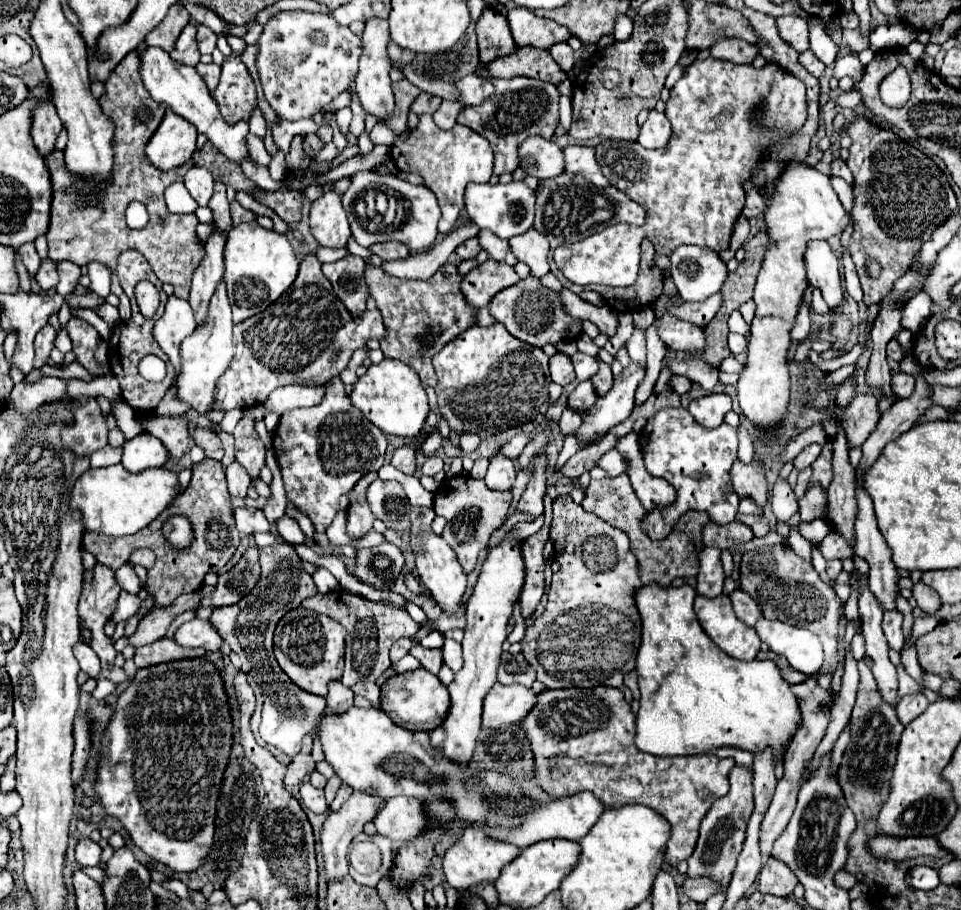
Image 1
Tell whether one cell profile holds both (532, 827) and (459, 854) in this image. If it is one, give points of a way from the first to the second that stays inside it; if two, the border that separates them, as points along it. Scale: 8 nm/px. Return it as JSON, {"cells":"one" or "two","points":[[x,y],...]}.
{"cells":"two","points":[[482,828],[484,833],[487,833],[495,840],[510,842],[523,848]]}

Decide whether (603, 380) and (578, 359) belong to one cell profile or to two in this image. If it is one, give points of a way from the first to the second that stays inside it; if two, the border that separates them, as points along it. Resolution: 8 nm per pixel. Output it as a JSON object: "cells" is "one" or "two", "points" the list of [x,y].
{"cells":"two","points":[[590,380],[592,379],[592,377],[594,377],[594,375],[597,375],[599,371],[599,363],[597,358]]}

